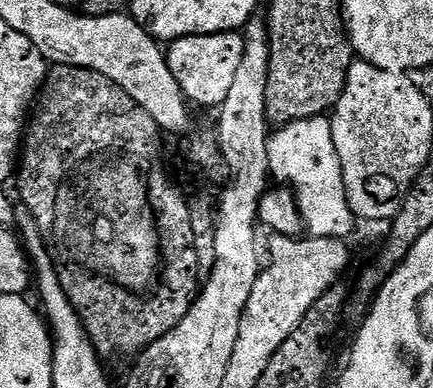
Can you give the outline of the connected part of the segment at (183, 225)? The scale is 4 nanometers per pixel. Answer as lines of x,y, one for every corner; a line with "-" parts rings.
51,66
47,71
47,78
37,94
37,101
33,106
33,113
25,126
25,137
21,143
21,161
17,166
17,182
19,178
19,194
23,197
22,205
37,220
37,228
45,240
45,248
53,258
57,276
61,280
61,288
65,288
65,296
79,311
79,318
83,322
89,340
95,346
100,359
108,360
114,354
138,355
153,345
161,336
165,336
189,312
192,299
182,298
175,294
175,258
188,253
191,238
191,206
185,195
179,191
179,186
173,179
167,178
167,166
163,163
163,146
159,143
161,131
159,126
134,102
129,95
109,76
101,76
101,72
93,72
89,68
76,66

